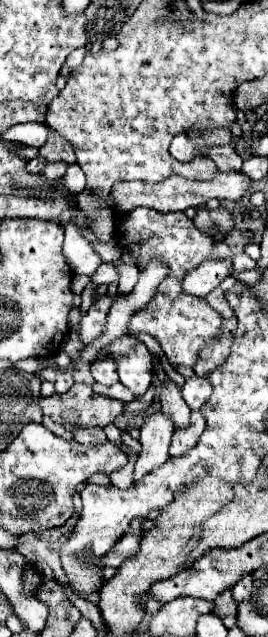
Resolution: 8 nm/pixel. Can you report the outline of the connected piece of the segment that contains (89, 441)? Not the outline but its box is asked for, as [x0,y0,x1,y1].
[73,426,106,445]

